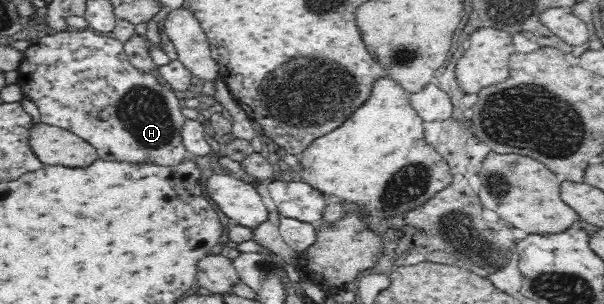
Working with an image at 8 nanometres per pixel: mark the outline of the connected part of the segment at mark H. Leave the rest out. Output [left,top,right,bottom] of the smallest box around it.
[17,30,189,165]

